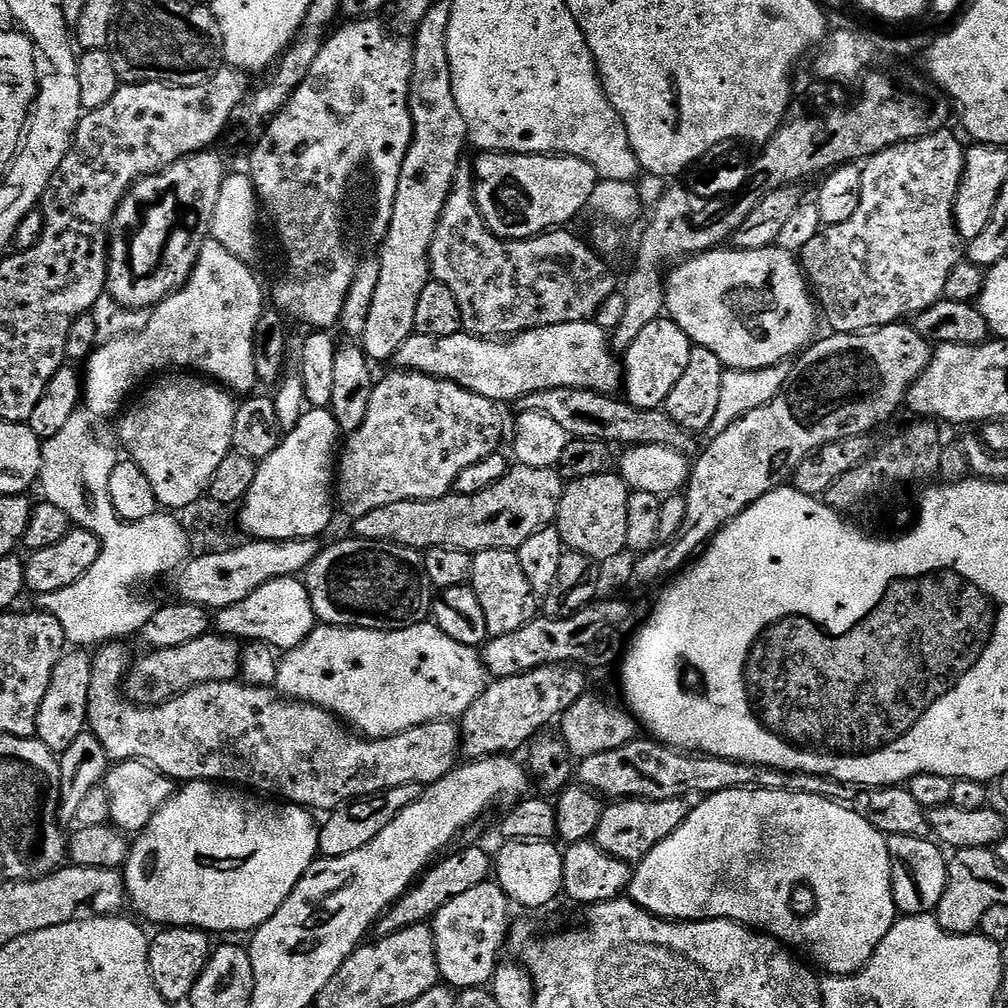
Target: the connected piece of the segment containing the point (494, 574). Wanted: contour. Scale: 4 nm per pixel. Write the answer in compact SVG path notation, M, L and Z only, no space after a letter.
M499 548L475 553L472 557L470 587L481 603L489 637L514 634L537 615L538 597L533 592L530 582L526 582L522 562L515 551Z

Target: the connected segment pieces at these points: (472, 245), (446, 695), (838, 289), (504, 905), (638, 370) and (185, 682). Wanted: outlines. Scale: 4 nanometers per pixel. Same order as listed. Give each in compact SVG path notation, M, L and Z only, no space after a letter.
M462 166L456 171L438 230L434 230L428 267L431 279L442 282L453 292L458 310L462 310L463 331L469 336L511 338L535 328L592 320L598 306L618 290L618 276L616 280L611 266L604 261L607 259L585 241L584 244L568 230L549 230L543 236L531 236L528 240L498 238L486 226L476 205L473 169Z
M432 622L415 624L393 632L375 632L369 628L335 628L332 624L318 626L308 635L306 642L302 642L302 646L291 648L290 651L283 653L279 666L274 688L281 697L295 700L301 704L317 704L347 725L353 733L374 740L383 740L385 736L397 736L400 732L411 728L421 728L423 724L433 724L435 720L451 721L453 718L459 718L466 710L470 710L470 706L474 706L474 702L484 693L486 687L486 673L481 653L475 647L460 645L454 639L447 637Z
M941 130L931 132L917 140L903 140L894 146L890 146L886 150L882 150L878 154L869 156L866 163L863 165L864 173L862 174L862 202L858 202L858 211L852 215L846 222L838 222L838 226L825 226L820 229L818 234L814 234L812 241L798 253L798 259L803 267L805 277L810 285L811 291L814 293L815 299L818 301L819 307L822 309L822 316L828 319L828 324L833 333L836 334L859 334L861 332L873 332L876 328L885 328L887 324L898 324L907 321L909 318L915 318L920 312L925 312L928 308L934 306L943 297L946 290L946 280L950 278L950 274L956 266L962 263L966 256L966 244L961 240L960 232L956 228L956 219L954 218L954 202L958 198L958 186L962 182L962 174L964 173L964 154L966 151L965 145L960 145L960 140L954 133L949 130Z
M489 882L466 890L458 898L438 910L430 921L434 934L434 952L438 958L440 980L453 990L483 988L491 985L492 976L501 963L500 951L505 951L513 927L514 905L502 886Z
M661 318L650 322L650 326L646 326L642 334L638 334L634 346L630 346L622 356L622 392L628 403L642 410L663 409L670 390L674 390L678 378L682 378L690 362L693 347L686 330L682 330L682 326L675 324L672 319Z
M209 634L202 638L194 638L194 642L186 642L186 646L174 646L166 650L152 650L140 661L133 663L124 677L122 691L134 704L142 708L151 708L158 704L164 704L176 696L180 696L186 690L190 690L199 684L217 684L218 682L233 682L242 672L242 648L231 636Z

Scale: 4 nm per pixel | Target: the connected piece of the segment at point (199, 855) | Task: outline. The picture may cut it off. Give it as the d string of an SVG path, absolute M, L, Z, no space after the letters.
M194 780L181 788L131 841L122 869L127 903L141 921L160 924L156 926L251 934L279 910L309 866L316 863L320 850L317 817L298 804L269 802L220 782Z

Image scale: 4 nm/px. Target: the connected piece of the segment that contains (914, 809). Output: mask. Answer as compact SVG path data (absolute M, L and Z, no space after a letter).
M637 738L618 750L606 750L606 754L594 754L594 758L579 761L578 780L588 791L612 802L679 800L689 798L688 796L695 792L697 797L703 798L722 790L747 788L814 794L858 814L858 818L866 818L870 826L874 826L888 838L924 838L930 832L926 810L914 799L914 794L908 792L907 787L862 788L859 784L843 784L837 780L829 780L826 776L811 776L805 772L780 772L776 768L760 768L756 764L743 764L717 756L677 752L676 749L668 748L651 738Z

